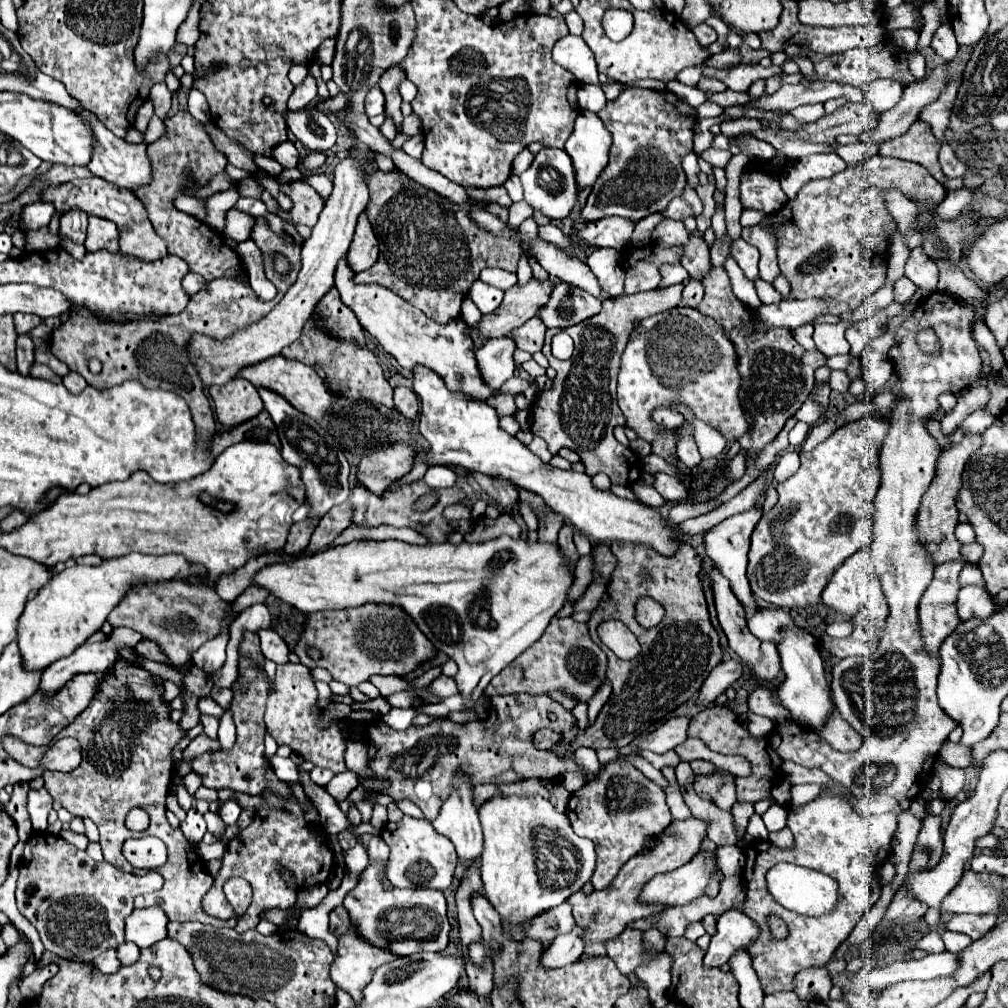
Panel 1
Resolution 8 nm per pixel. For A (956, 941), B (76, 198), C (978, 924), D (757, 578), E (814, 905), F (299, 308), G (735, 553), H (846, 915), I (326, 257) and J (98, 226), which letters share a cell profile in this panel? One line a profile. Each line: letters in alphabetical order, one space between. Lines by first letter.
A
B
C
D
E
F I
G
H
J

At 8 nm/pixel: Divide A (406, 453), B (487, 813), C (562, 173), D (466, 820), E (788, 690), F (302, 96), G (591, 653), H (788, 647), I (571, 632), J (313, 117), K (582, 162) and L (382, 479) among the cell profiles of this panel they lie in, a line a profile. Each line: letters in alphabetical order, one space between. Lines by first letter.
A L
B
C
D
E H
F
G I
J
K

